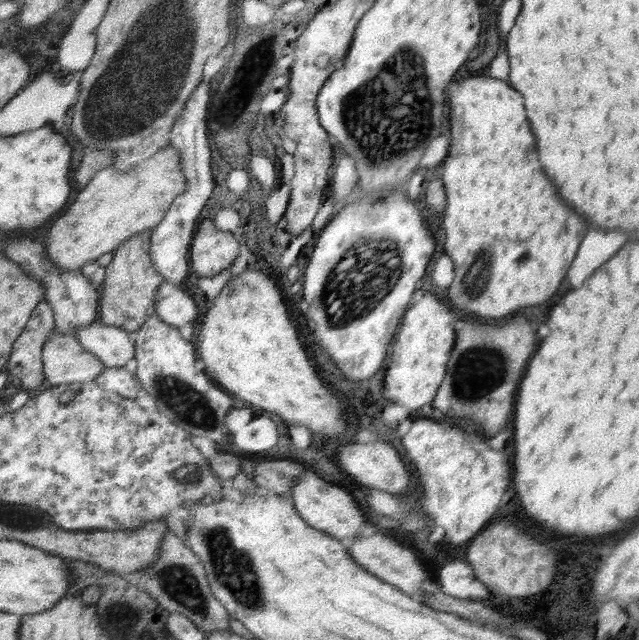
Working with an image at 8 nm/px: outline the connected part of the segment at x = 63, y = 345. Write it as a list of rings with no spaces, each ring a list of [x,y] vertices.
[[[53,330],[43,348],[46,387],[95,381],[106,366],[87,352],[71,332]]]

